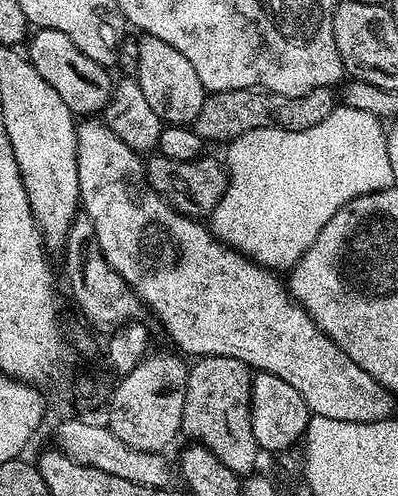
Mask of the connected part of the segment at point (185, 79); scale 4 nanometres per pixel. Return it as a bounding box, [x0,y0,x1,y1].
[136,35,208,126]

